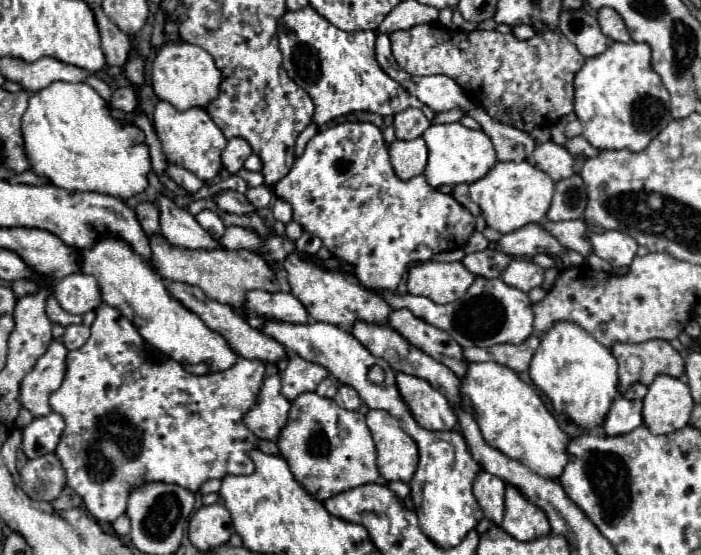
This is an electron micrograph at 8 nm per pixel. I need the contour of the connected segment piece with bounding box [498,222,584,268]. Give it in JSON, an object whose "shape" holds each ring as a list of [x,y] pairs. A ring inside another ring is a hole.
{"shape":[[[540,222],[522,226],[520,230],[514,230],[510,234],[504,234],[498,242],[498,250],[510,256],[534,256],[534,254],[558,254],[564,260],[564,266],[580,266],[584,262],[584,256],[578,252],[566,250]]]}

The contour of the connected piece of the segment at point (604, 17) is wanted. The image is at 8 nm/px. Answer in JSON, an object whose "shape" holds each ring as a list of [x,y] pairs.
{"shape":[[[600,8],[598,10],[598,24],[600,24],[602,32],[608,38],[612,38],[616,42],[630,42],[630,34],[626,30],[626,24],[618,16],[616,10],[612,10],[612,8]]]}

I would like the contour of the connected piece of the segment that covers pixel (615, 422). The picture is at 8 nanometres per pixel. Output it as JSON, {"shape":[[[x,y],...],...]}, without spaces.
{"shape":[[[616,396],[602,422],[602,428],[606,436],[620,436],[632,432],[640,424],[642,424],[642,400],[628,400],[624,396]]]}

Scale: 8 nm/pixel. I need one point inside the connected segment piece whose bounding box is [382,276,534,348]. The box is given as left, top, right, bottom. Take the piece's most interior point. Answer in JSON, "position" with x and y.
{"position":[491,312]}

